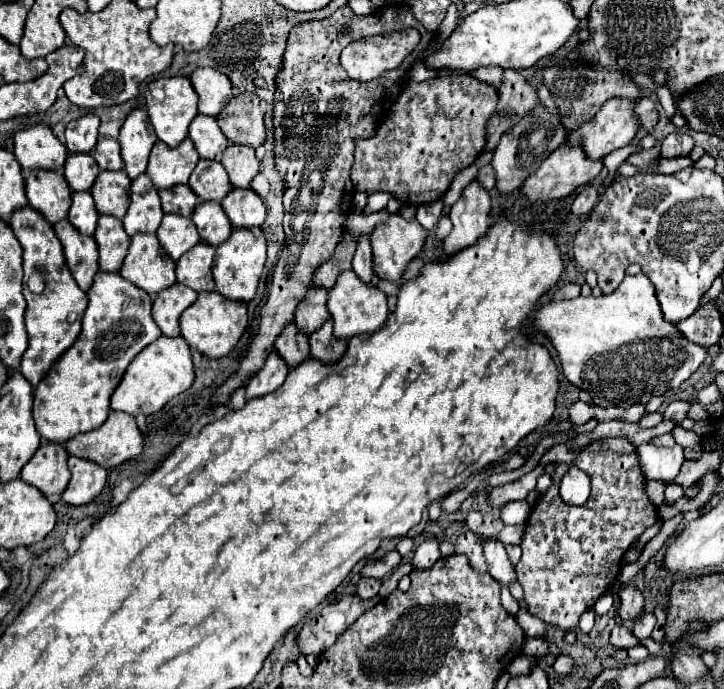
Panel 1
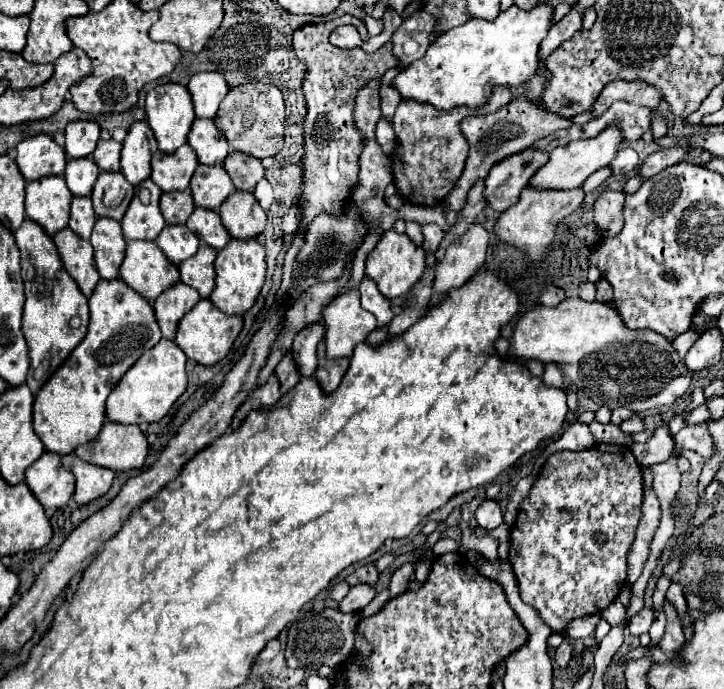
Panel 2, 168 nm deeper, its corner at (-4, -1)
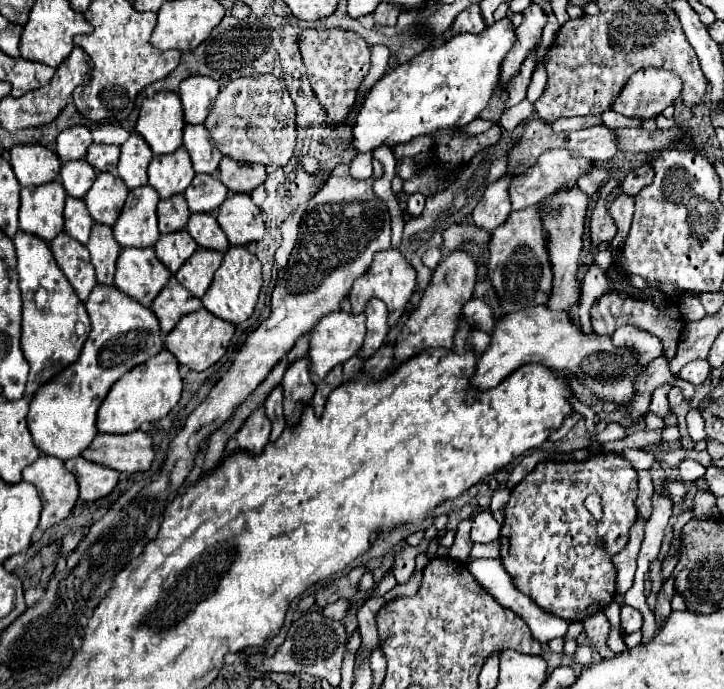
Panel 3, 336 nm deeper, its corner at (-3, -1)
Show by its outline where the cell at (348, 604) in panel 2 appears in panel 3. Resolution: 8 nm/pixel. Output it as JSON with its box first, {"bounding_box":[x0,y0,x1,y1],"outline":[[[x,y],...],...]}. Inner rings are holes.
{"bounding_box":[323,599,351,619],"outline":[[[339,599],[335,603],[329,603],[325,609],[323,609],[323,615],[329,617],[329,619],[343,619],[347,615],[347,611],[351,609],[351,603],[349,599]]]}

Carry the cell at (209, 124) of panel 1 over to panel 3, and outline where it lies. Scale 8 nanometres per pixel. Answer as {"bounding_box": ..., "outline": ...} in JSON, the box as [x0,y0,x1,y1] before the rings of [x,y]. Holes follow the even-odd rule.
{"bounding_box":[183,125,223,173],"outline":[[[187,125],[185,135],[183,135],[183,145],[189,151],[193,169],[197,173],[215,173],[217,171],[223,155],[215,147],[215,143],[211,143],[211,135],[203,125],[199,127]]]}

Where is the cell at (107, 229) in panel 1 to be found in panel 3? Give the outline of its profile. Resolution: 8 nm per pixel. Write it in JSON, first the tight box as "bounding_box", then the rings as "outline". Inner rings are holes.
{"bounding_box":[87,223,121,285],"outline":[[[95,223],[91,229],[87,249],[91,253],[91,263],[93,263],[95,273],[97,273],[97,283],[113,285],[115,261],[121,253],[119,243],[115,243],[113,229],[103,225],[103,223]]]}

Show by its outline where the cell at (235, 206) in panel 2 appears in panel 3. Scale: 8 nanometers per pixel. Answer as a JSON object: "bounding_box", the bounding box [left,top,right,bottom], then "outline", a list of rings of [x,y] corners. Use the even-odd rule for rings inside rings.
{"bounding_box":[217,193,265,245],"outline":[[[247,193],[229,195],[229,199],[223,201],[223,205],[217,209],[217,221],[231,245],[247,245],[251,241],[259,241],[265,233],[261,209],[253,205]]]}

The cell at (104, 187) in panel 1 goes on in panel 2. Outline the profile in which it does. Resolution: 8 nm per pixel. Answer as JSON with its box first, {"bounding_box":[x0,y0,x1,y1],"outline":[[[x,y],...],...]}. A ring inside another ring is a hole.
{"bounding_box":[92,171,134,221],"outline":[[[102,171],[92,189],[92,205],[98,217],[110,217],[120,221],[124,211],[130,205],[134,195],[134,187],[124,179],[122,173],[106,173]]]}

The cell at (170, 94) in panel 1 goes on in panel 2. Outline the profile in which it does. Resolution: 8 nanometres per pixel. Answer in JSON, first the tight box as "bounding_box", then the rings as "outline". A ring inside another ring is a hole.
{"bounding_box":[146,83,196,153],"outline":[[[166,83],[148,93],[146,121],[154,131],[160,151],[172,153],[184,145],[194,119],[196,115],[192,111],[192,99],[186,87]]]}

